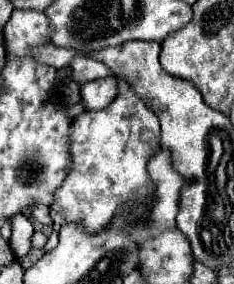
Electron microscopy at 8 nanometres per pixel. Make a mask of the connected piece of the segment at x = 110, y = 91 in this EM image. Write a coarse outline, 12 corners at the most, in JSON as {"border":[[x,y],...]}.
{"border":[[116,77],[80,85],[86,109],[104,109],[118,93]]}

